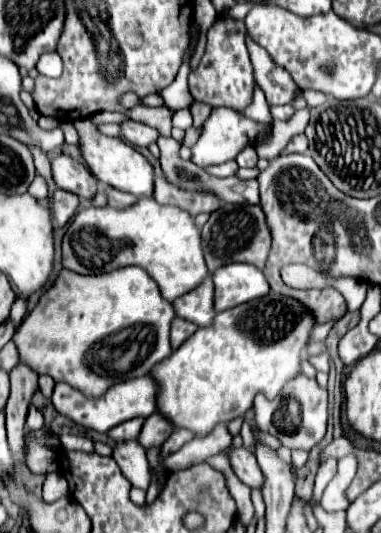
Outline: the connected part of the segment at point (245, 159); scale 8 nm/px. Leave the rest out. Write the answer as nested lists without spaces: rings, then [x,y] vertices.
[[[246,146],[246,148],[236,156],[236,162],[238,162],[238,166],[242,166],[242,168],[254,168],[256,162],[258,162],[258,154],[256,154],[256,150],[254,150],[252,146]]]

